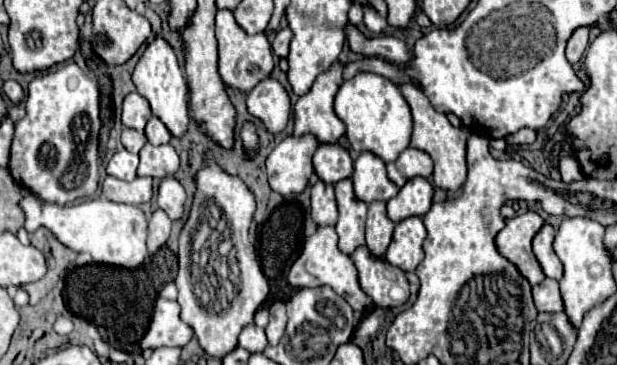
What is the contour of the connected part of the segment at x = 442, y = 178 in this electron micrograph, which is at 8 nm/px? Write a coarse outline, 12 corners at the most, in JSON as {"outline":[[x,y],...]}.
{"outline":[[413,84],[411,148],[431,156],[433,184],[455,192],[467,176],[467,134]]}

